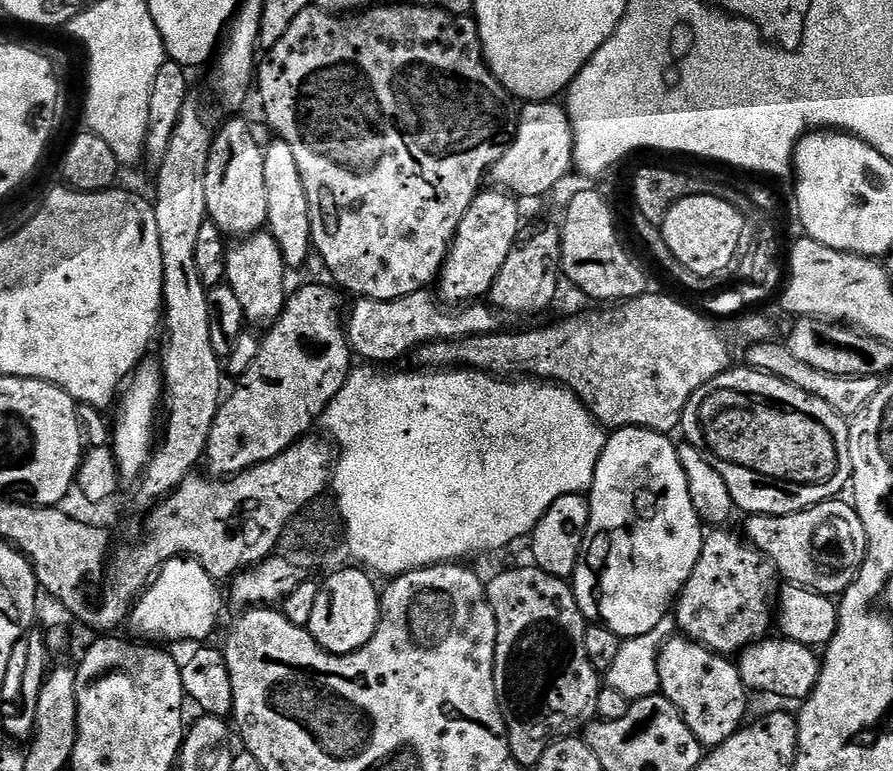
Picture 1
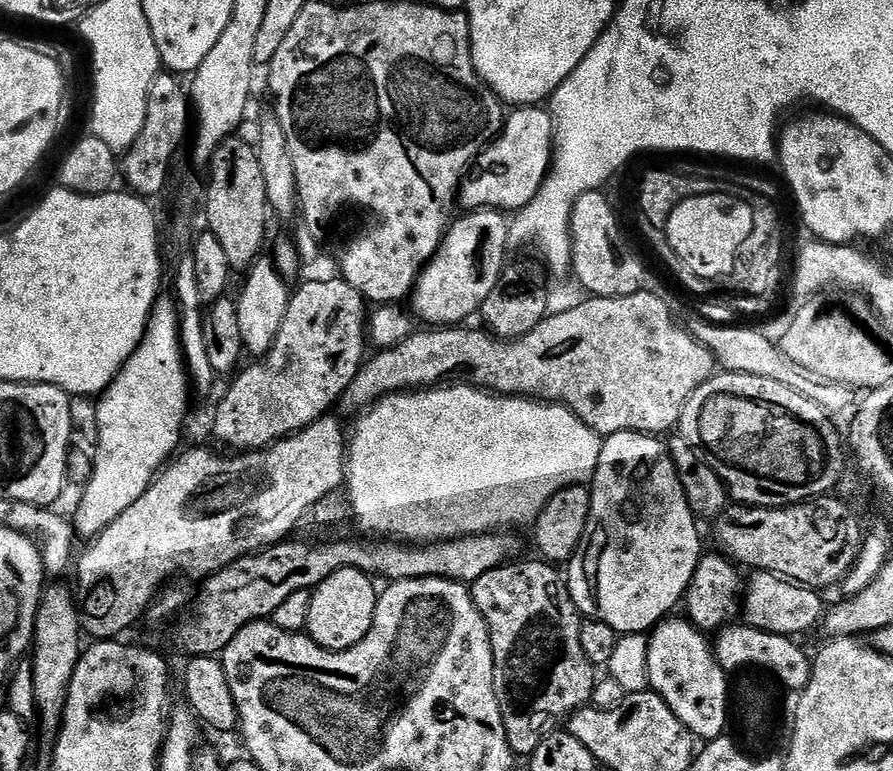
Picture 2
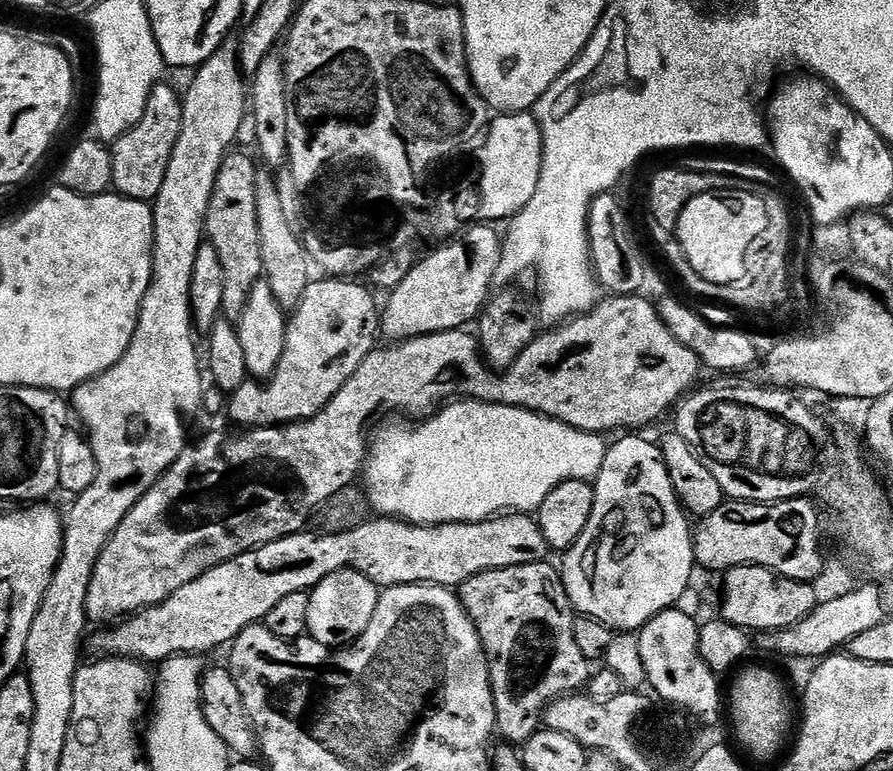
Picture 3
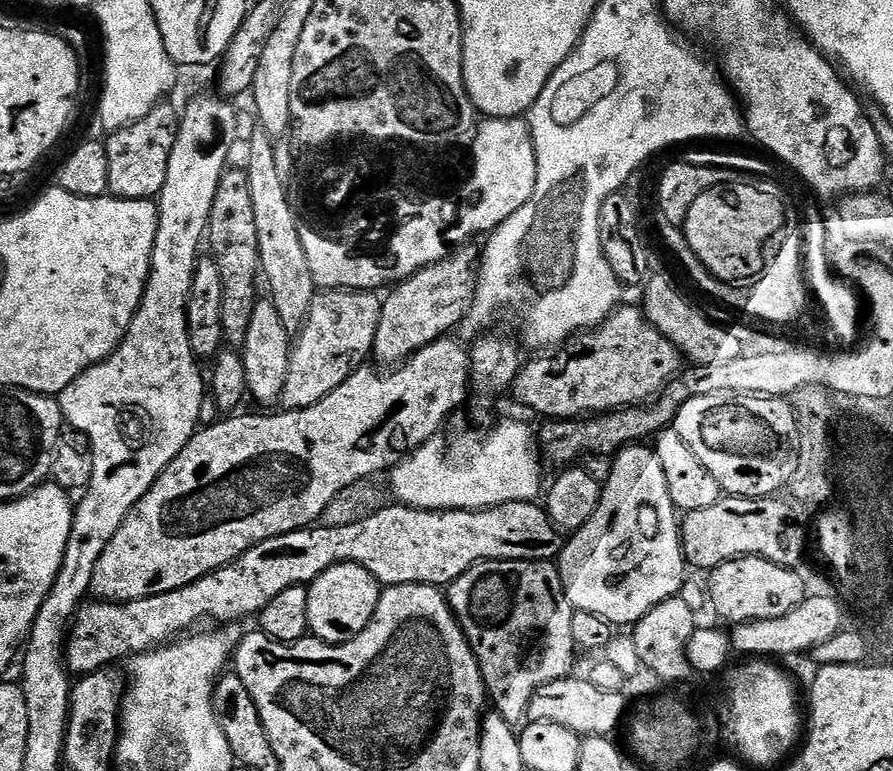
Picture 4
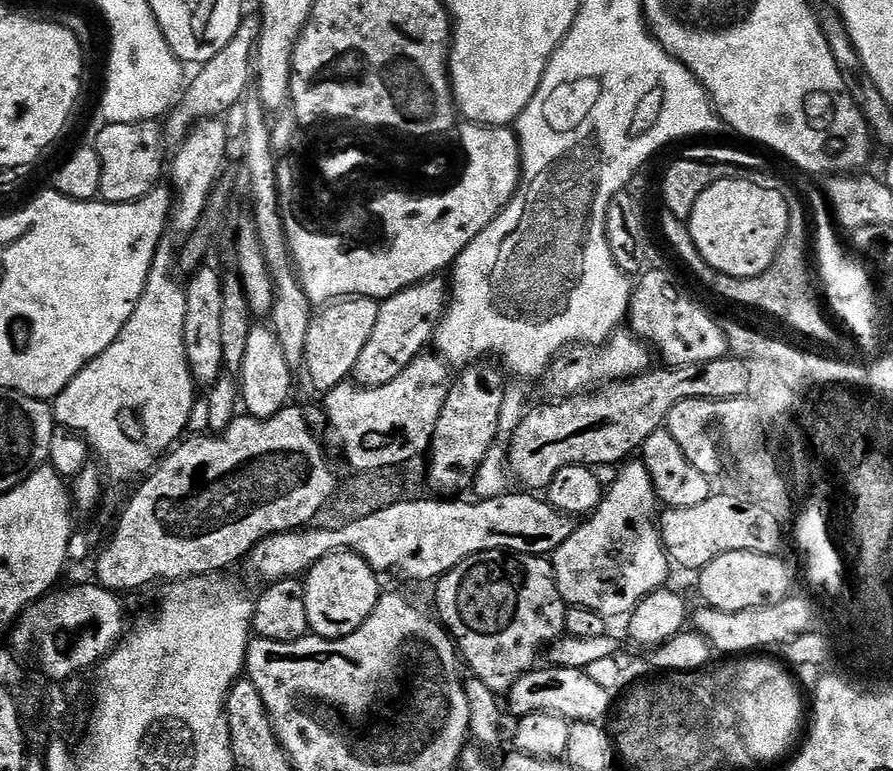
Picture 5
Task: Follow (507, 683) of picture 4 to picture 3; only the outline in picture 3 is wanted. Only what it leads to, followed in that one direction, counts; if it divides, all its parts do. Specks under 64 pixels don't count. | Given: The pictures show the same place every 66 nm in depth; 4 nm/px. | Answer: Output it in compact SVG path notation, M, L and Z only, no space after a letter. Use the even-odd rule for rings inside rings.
M548 562L495 568L460 585L458 595L478 630L488 659L497 733L507 743L522 746L541 727L544 709L560 696L579 693L587 685L590 675L590 661L574 643L574 609L564 589L561 573L557 569L555 572Z

